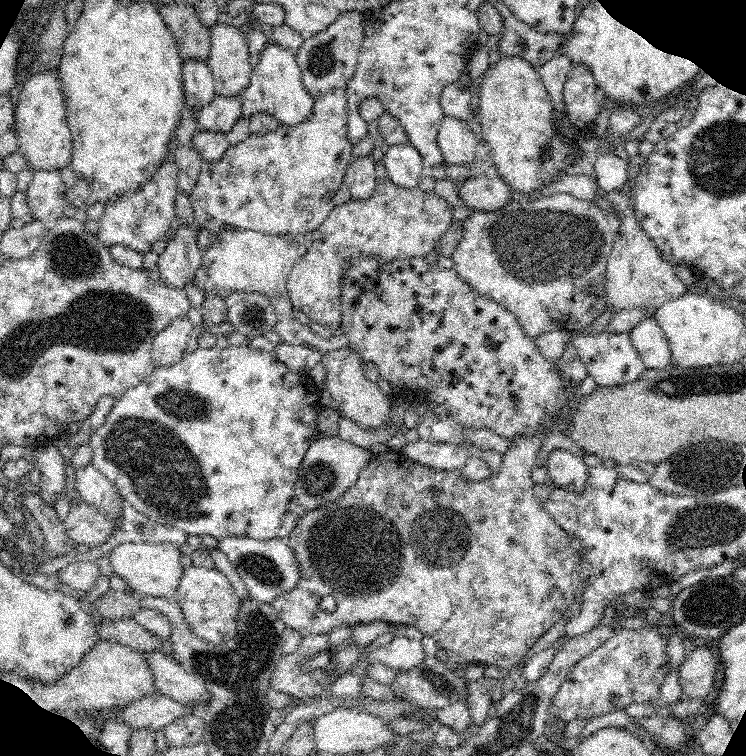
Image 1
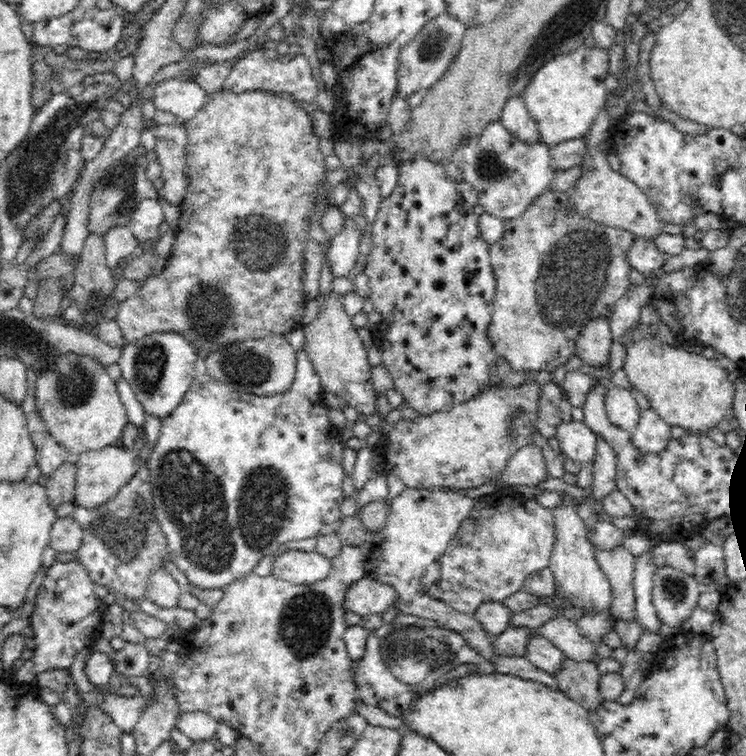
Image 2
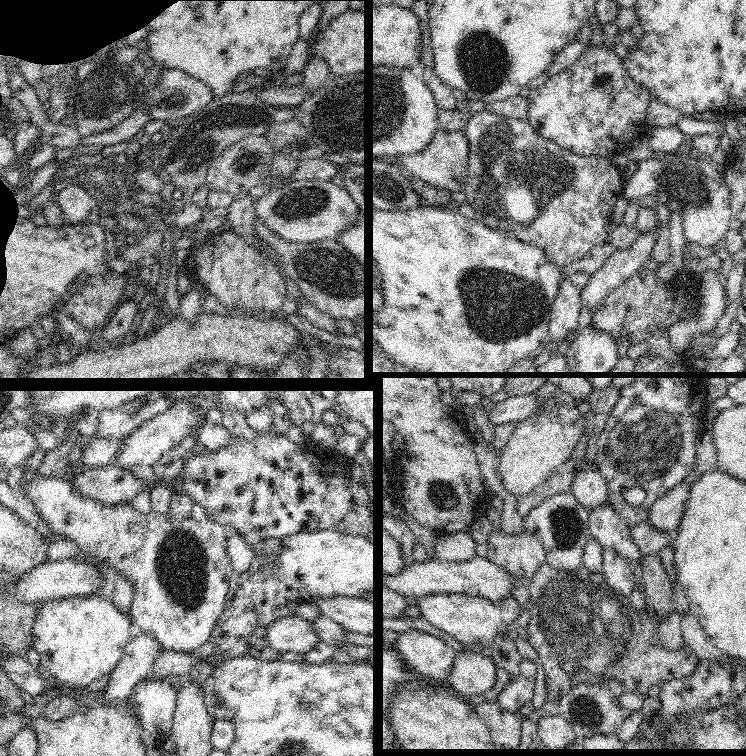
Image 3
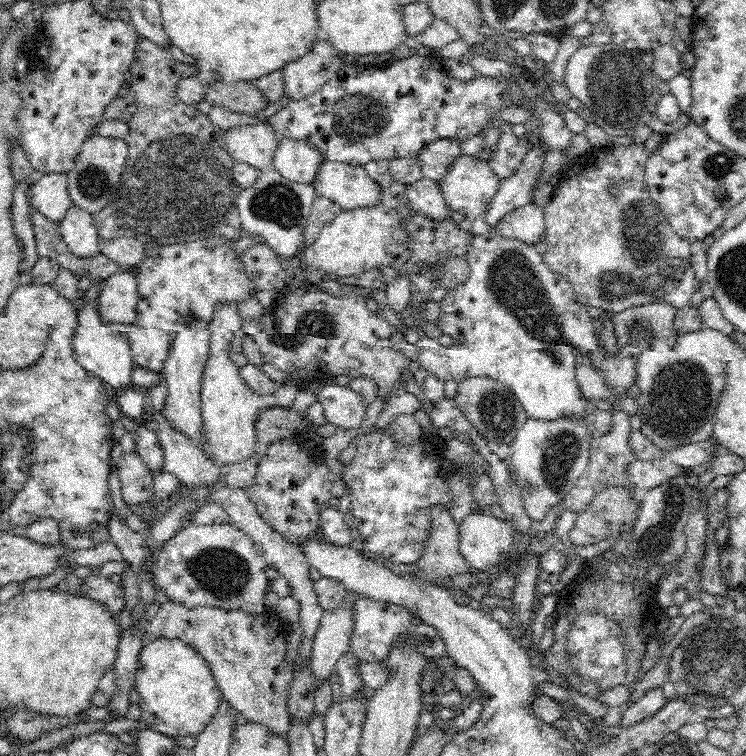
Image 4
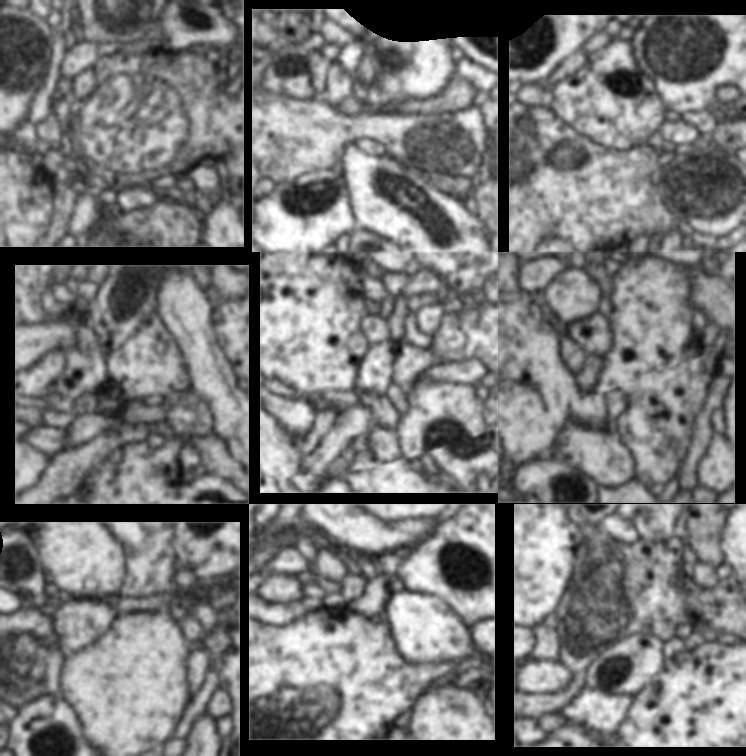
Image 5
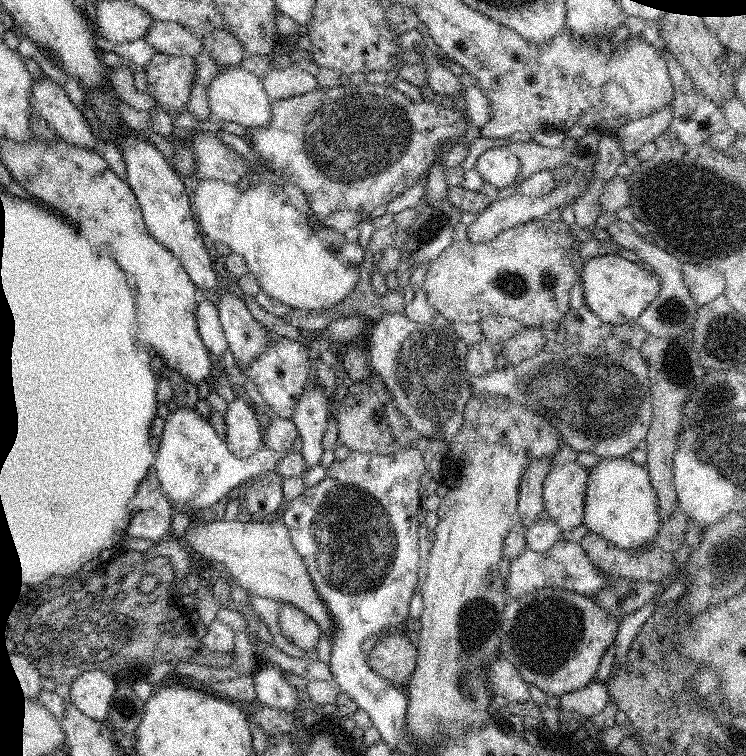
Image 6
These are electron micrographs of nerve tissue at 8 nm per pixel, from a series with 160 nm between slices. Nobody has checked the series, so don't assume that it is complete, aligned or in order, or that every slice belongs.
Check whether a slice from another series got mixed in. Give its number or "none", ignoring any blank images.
6

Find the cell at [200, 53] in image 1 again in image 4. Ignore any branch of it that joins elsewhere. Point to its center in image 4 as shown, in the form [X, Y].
[243, 97]

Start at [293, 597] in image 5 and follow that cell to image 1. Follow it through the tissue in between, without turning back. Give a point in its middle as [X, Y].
[484, 192]

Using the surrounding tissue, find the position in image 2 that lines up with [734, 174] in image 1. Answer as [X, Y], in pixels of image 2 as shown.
[719, 151]

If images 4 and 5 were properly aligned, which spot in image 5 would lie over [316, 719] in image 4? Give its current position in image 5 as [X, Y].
[66, 420]

